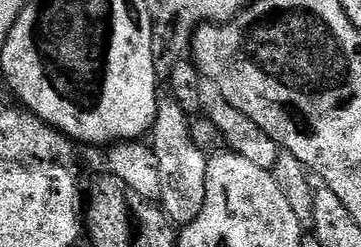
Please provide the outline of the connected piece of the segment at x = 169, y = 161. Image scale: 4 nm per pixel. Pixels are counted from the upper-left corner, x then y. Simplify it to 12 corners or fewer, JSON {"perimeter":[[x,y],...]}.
{"perimeter":[[172,97],[158,104],[152,146],[157,202],[185,225],[206,200],[207,152]]}

